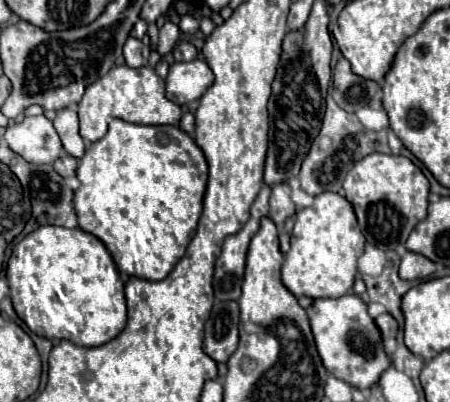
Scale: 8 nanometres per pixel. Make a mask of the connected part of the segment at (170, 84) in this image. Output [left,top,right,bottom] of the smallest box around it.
[166,59,214,105]

